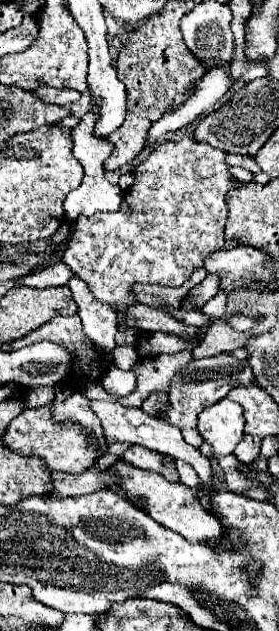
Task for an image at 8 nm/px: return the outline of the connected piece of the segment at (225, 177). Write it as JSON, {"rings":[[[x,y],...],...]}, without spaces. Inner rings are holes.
{"rings":[[[185,134],[181,142],[165,142],[157,146],[151,156],[133,170],[135,184],[125,192],[123,210],[115,214],[93,214],[77,218],[73,224],[75,230],[71,242],[63,254],[63,262],[73,270],[73,274],[91,286],[97,300],[109,304],[111,308],[119,308],[121,312],[135,304],[135,298],[129,292],[133,282],[181,286],[195,268],[203,266],[207,254],[237,246],[237,242],[225,242],[223,238],[227,220],[225,194],[233,190],[233,176],[225,158],[225,152],[205,142],[195,142],[189,134]],[[127,206],[133,208],[133,214],[127,214]]]}

